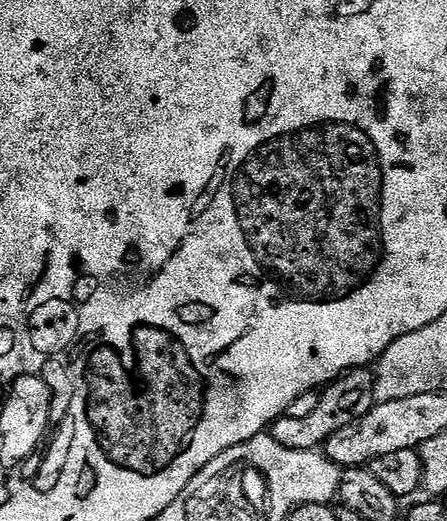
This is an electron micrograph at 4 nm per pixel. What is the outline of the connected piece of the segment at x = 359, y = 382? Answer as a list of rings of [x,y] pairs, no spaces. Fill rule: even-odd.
[[[369,369],[347,371],[321,391],[319,406],[311,414],[307,417],[291,417],[286,413],[271,424],[271,434],[285,449],[316,451],[324,448],[325,442],[335,433],[371,413],[371,409],[377,406],[378,402],[374,372]]]

